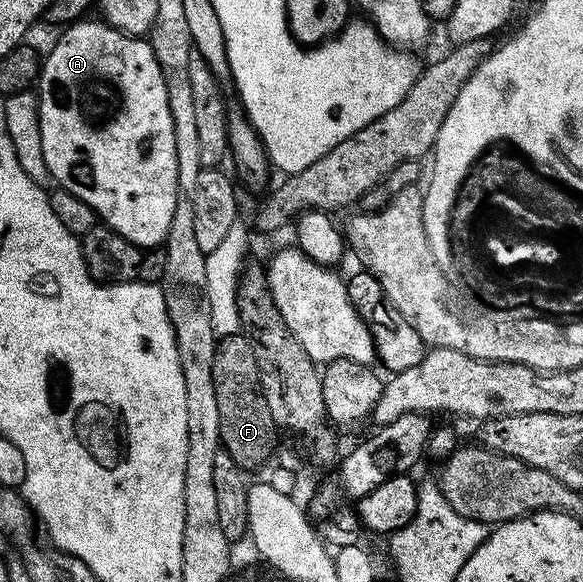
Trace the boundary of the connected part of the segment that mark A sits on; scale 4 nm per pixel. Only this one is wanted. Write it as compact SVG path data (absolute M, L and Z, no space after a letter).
M83 19L61 30L58 42L50 49L50 54L40 61L40 72L36 82L38 95L38 118L40 119L40 143L44 146L44 163L48 163L48 171L54 176L55 182L72 195L84 199L88 207L98 214L101 224L114 229L124 239L143 250L161 246L168 235L168 227L174 214L174 194L176 192L176 143L172 131L172 111L168 111L168 87L164 87L164 75L160 75L160 63L152 51L149 40L130 37L114 29L101 19Z

